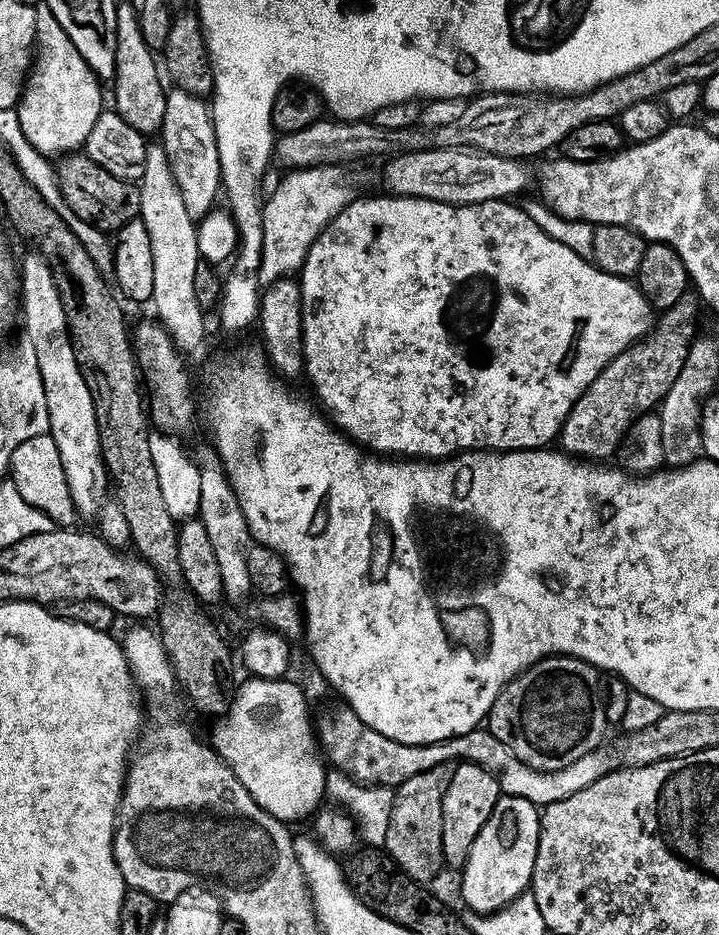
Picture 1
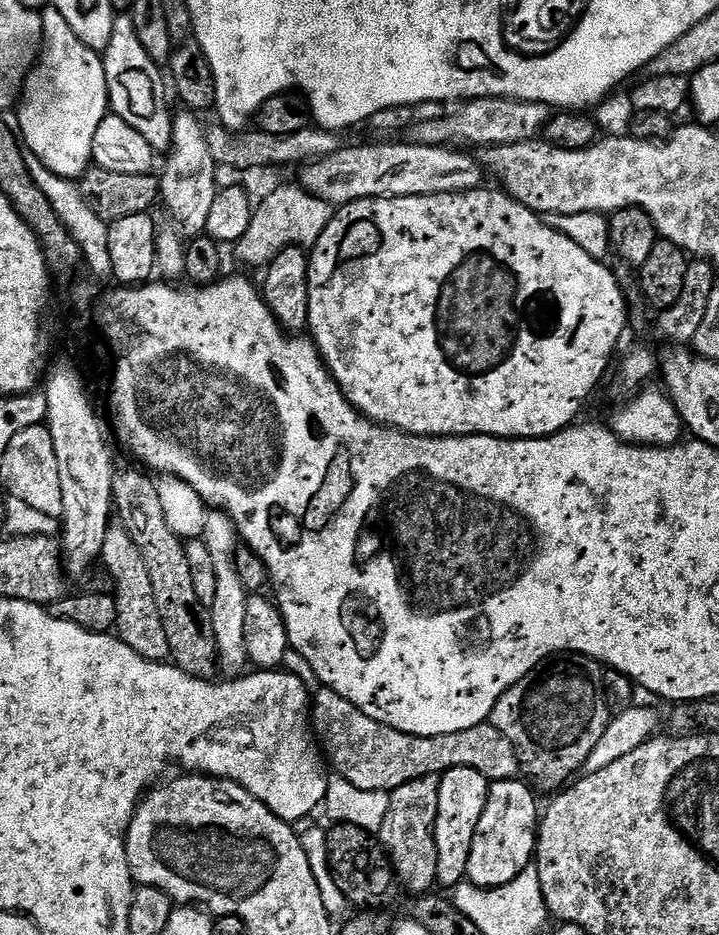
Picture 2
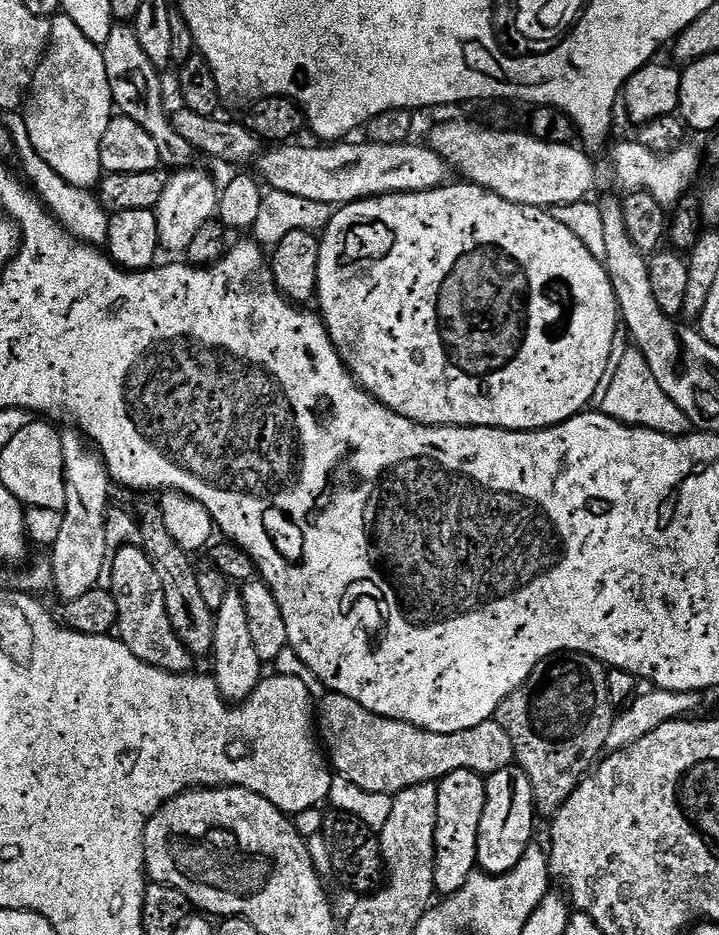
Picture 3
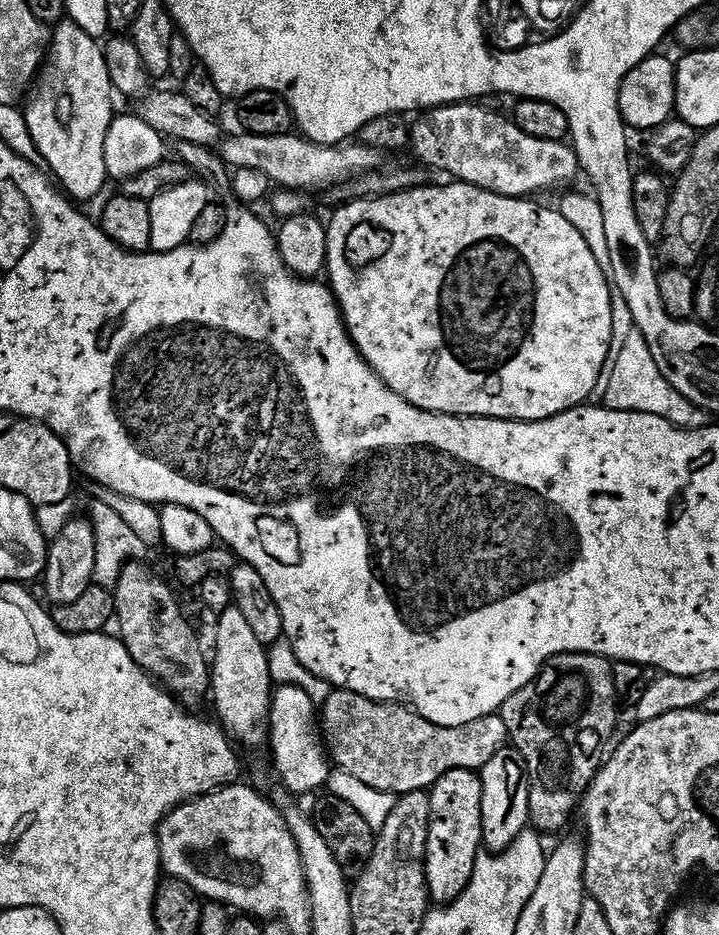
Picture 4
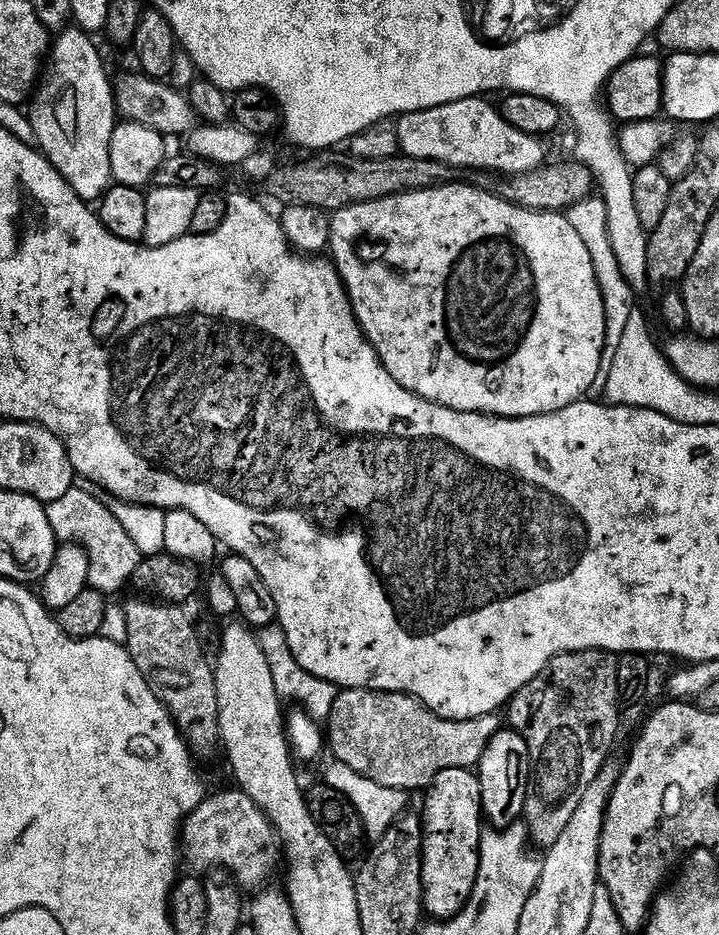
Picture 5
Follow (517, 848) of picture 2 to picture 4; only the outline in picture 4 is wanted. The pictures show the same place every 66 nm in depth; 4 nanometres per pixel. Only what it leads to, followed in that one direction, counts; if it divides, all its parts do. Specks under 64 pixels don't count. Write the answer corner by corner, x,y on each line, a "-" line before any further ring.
511,746
499,748
478,775
482,786
482,826
480,835
482,844
489,853
499,854
505,852
529,827
528,819
528,781
526,769
521,761
520,753

